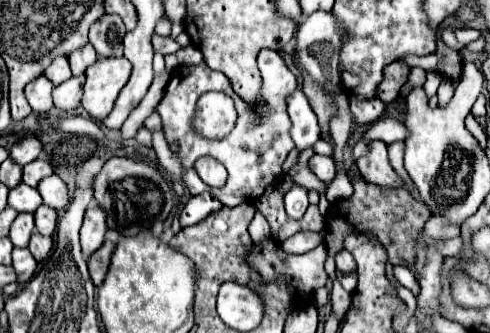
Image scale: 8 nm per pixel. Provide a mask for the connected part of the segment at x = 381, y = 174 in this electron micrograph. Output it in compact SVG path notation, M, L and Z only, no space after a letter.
M372 141L370 153L356 161L360 165L360 175L364 181L378 185L382 189L398 189L404 187L402 177L392 169L388 159L388 145L384 141Z

